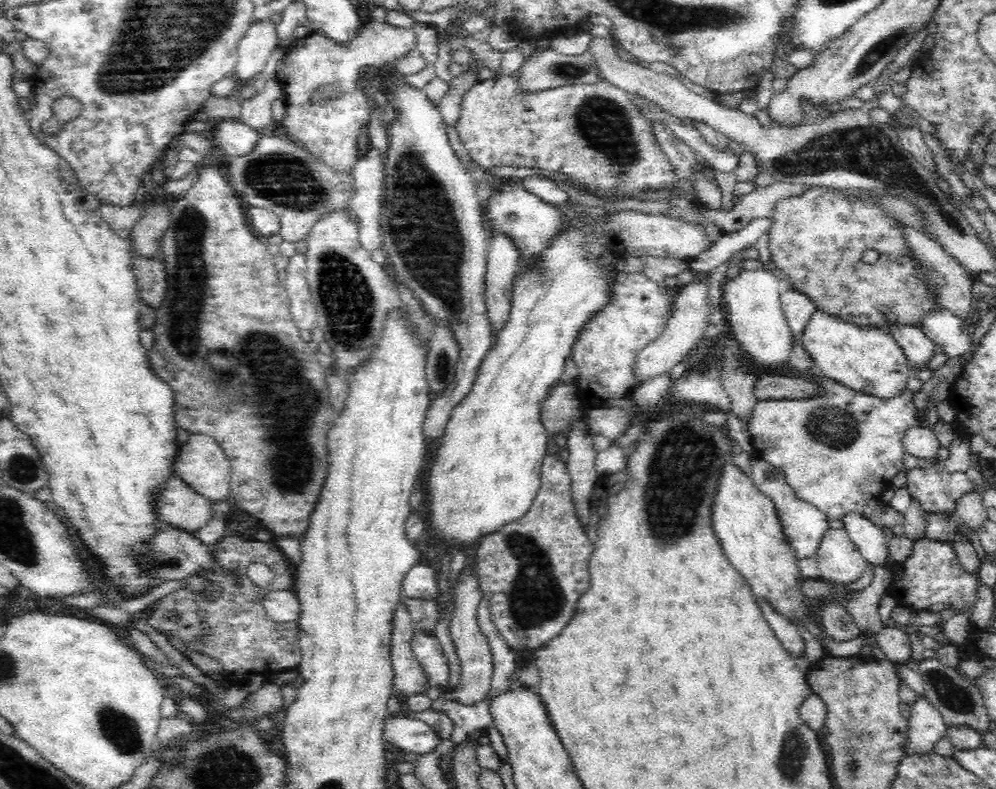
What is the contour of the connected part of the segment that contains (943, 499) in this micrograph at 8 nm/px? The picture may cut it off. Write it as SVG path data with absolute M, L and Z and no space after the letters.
M942 464L928 470L917 467L908 472L908 492L920 501L925 516L930 512L951 516L962 494L977 486L964 472L945 472Z

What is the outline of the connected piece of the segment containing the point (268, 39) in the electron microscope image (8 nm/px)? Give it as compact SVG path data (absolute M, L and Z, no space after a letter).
M269 19L258 21L240 41L239 58L234 70L236 91L246 84L252 84L255 76L266 66L279 40L275 29L274 22Z

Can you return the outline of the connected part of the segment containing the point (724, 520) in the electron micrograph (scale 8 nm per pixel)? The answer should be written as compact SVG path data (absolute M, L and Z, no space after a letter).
M730 460L721 469L721 478L718 481L718 486L716 486L716 497L712 504L710 518L712 519L712 530L716 539L719 540L722 551L734 569L751 586L754 596L767 598L771 606L784 616L804 618L804 614L810 612L810 604L804 600L804 595L798 591L796 584L802 579L800 572L798 572L798 565L796 565L794 549L790 547L790 543L784 537L775 505L768 496L760 492L751 476L746 475L740 467L734 465Z

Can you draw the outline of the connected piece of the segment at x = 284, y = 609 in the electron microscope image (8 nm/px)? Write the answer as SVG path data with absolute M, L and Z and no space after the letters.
M280 589L269 592L263 600L270 619L276 623L297 623L301 615L301 604L294 590Z

